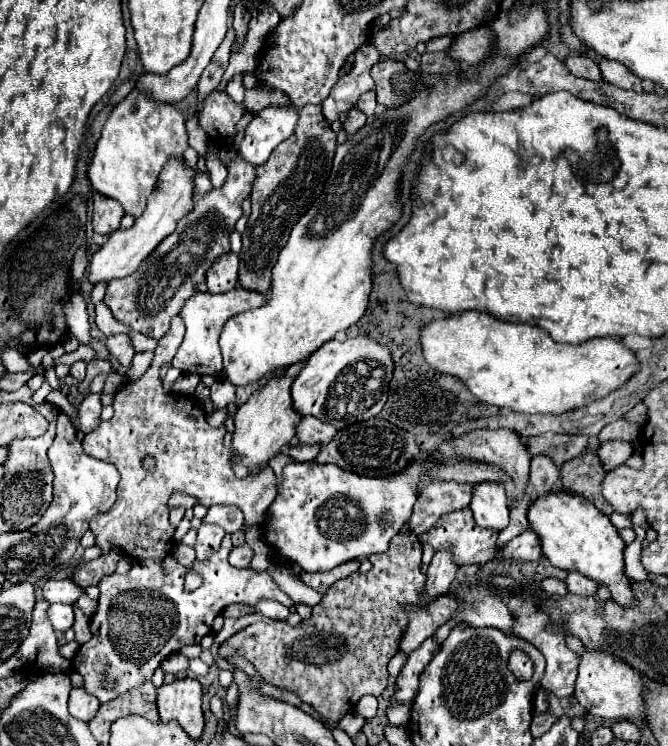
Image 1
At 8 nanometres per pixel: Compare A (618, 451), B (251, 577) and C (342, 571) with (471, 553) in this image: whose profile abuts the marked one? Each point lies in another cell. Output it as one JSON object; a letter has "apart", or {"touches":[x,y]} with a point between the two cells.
{"A":"apart","B":"apart","C":"apart"}

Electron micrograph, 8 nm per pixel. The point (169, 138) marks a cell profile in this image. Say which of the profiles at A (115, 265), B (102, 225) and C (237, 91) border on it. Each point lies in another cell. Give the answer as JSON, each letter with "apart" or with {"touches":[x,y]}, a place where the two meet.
{"A":{"touches":[158,182]},"B":{"touches":[112,199]},"C":"apart"}

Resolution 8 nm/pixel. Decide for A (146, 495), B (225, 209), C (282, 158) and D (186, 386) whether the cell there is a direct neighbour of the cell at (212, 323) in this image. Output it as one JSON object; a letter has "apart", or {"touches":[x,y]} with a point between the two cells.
{"A":{"touches":[183,337]},"B":{"touches":[190,298]},"C":{"touches":[251,290]},"D":{"touches":[191,373]}}

